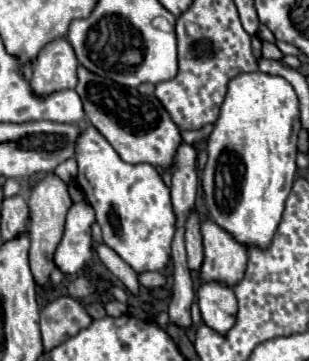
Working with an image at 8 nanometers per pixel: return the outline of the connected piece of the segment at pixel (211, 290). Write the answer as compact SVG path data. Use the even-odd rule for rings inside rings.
M202 283L198 287L198 305L202 313L202 323L220 335L226 335L236 323L236 297L230 287L220 283Z

